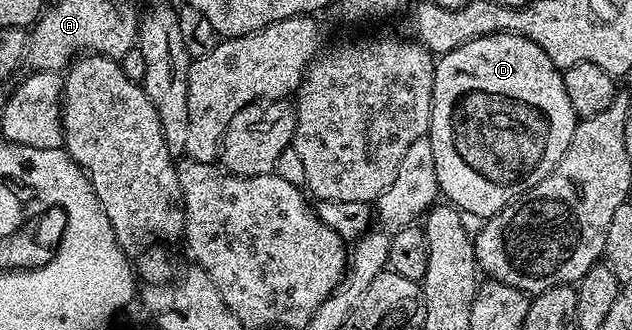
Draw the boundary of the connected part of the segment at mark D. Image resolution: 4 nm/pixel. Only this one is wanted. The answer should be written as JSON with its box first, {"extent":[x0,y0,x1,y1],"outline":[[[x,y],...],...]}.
{"extent":[429,34,577,220],"outline":[[[490,34],[477,40],[469,40],[469,44],[461,44],[461,48],[453,48],[453,52],[442,55],[435,64],[435,79],[433,80],[433,104],[431,105],[431,129],[429,137],[433,144],[433,156],[437,159],[437,184],[439,193],[450,205],[458,208],[464,215],[476,214],[479,220],[486,220],[501,212],[515,199],[521,197],[527,190],[532,190],[565,156],[565,148],[569,148],[569,140],[573,140],[577,115],[573,104],[569,104],[569,96],[565,93],[563,75],[559,67],[545,56],[533,40],[516,34]]]}

